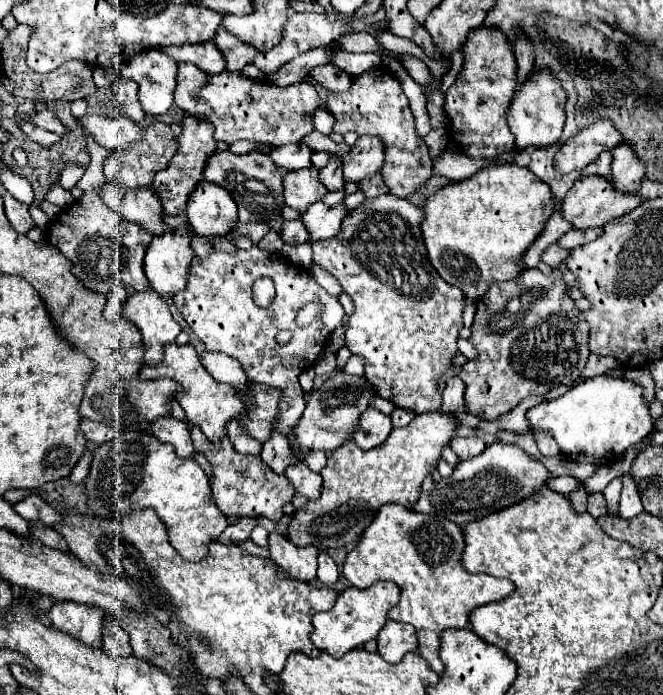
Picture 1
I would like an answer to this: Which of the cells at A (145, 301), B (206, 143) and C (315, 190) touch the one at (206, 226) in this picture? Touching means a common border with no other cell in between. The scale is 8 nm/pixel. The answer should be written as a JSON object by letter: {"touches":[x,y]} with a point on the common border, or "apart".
{"A":"apart","B":{"touches":[191,194]},"C":"apart"}

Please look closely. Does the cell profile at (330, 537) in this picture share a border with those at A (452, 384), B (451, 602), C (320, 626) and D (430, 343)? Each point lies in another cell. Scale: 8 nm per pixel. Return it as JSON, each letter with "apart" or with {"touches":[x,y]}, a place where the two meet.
{"A":{"touches":[450,415]},"B":{"touches":[375,513]},"C":"apart","D":{"touches":[428,410]}}

